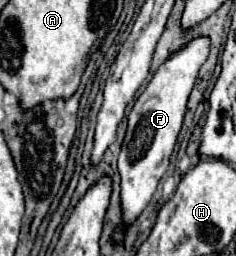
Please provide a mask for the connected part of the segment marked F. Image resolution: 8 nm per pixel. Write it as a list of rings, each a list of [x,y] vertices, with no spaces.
[[[207,35],[191,39],[181,49],[173,51],[169,59],[157,69],[147,89],[135,101],[129,113],[129,129],[119,153],[119,173],[121,173],[121,205],[123,205],[123,225],[135,221],[135,217],[151,201],[159,179],[169,167],[171,151],[177,143],[177,135],[183,125],[187,97],[197,81],[199,69],[209,55],[211,39]]]

